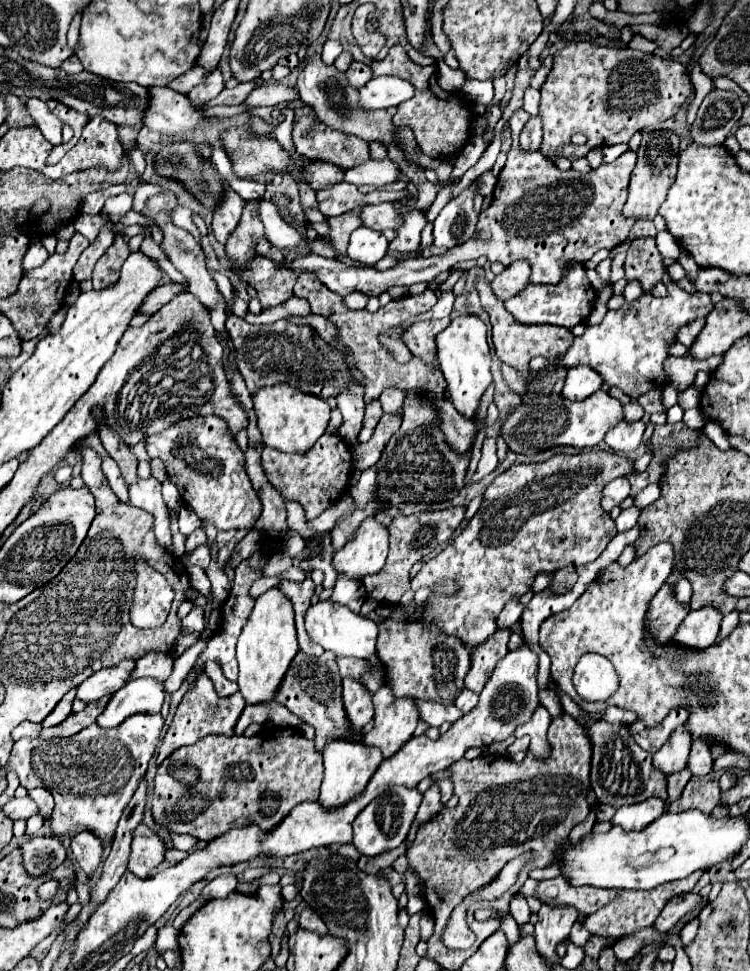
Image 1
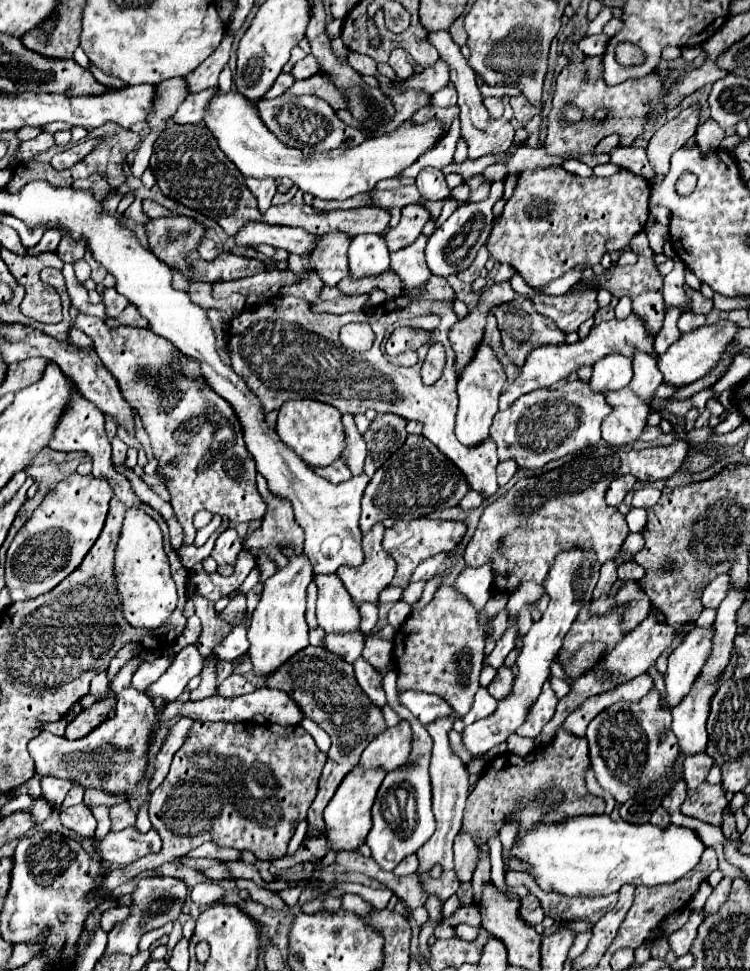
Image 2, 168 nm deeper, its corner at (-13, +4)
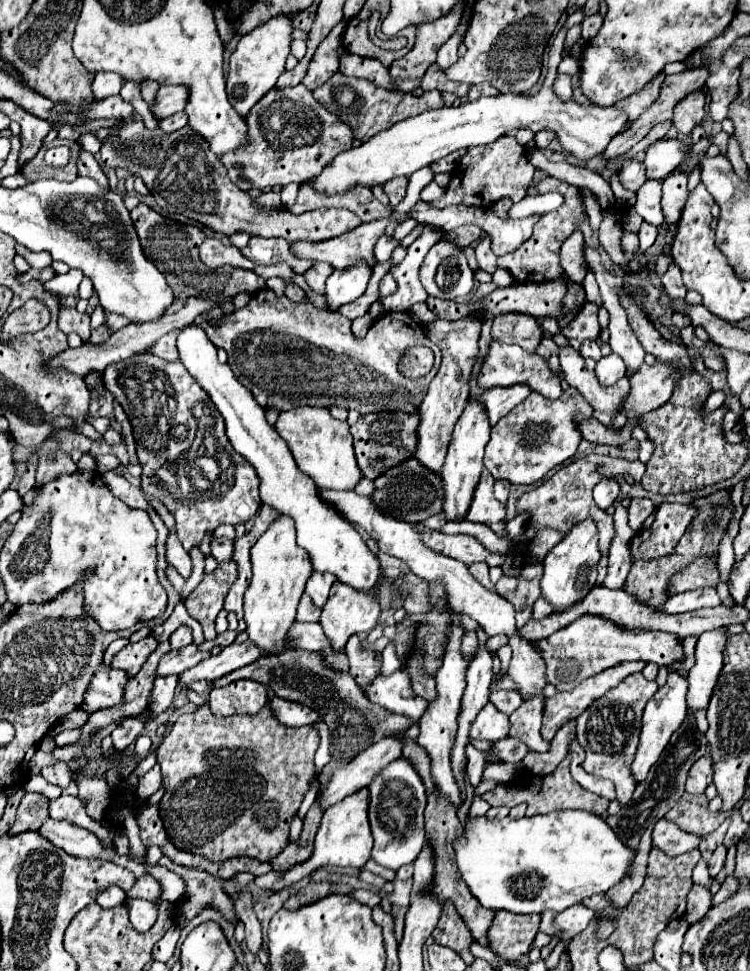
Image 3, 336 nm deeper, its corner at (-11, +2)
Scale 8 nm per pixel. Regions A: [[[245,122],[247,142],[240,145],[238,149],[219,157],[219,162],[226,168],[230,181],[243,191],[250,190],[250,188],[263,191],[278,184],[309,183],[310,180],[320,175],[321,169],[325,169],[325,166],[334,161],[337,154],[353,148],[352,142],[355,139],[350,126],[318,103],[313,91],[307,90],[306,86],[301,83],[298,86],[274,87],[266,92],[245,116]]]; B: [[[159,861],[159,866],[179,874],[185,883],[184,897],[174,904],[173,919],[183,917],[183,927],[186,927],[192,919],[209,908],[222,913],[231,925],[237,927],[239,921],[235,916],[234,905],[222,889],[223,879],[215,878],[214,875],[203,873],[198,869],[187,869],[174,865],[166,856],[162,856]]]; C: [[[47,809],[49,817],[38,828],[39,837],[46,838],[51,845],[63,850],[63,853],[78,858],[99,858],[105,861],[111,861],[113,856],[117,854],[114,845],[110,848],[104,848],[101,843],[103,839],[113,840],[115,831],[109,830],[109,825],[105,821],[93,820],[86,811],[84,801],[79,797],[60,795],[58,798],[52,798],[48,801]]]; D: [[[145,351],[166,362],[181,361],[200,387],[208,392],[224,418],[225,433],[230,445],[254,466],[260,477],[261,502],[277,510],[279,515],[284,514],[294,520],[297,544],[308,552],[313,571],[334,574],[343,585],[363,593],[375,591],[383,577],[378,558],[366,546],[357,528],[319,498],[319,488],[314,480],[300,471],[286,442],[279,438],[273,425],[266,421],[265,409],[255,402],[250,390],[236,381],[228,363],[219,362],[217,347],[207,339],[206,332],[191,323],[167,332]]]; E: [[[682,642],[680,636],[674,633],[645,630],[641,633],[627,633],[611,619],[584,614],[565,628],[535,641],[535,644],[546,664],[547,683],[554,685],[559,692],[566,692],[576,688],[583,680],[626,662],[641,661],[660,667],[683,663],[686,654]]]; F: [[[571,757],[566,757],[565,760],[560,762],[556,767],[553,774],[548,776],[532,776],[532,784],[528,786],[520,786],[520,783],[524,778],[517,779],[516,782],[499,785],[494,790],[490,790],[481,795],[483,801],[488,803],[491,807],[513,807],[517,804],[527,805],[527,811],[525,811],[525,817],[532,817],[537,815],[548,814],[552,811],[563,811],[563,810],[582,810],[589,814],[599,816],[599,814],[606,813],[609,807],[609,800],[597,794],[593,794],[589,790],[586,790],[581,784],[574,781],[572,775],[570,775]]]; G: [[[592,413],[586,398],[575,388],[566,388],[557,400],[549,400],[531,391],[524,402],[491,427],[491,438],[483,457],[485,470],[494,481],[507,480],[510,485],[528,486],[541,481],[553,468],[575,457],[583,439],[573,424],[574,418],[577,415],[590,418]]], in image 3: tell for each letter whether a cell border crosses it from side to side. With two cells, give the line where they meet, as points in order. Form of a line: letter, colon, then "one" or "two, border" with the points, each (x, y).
A: one
B: one
C: two, border (49, 817), (68, 819), (91, 831), (101, 839)
D: two, border (181, 329), (176, 339), (176, 349), (180, 360)
E: one
F: one
G: one

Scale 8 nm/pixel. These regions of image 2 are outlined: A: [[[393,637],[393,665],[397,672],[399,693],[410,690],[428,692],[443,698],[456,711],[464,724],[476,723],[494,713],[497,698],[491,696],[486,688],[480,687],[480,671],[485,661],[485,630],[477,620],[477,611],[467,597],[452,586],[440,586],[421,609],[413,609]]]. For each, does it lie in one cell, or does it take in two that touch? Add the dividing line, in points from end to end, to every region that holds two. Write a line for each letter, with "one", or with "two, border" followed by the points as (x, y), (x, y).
A: two, border (481, 687), (473, 696), (471, 706), (461, 717)

